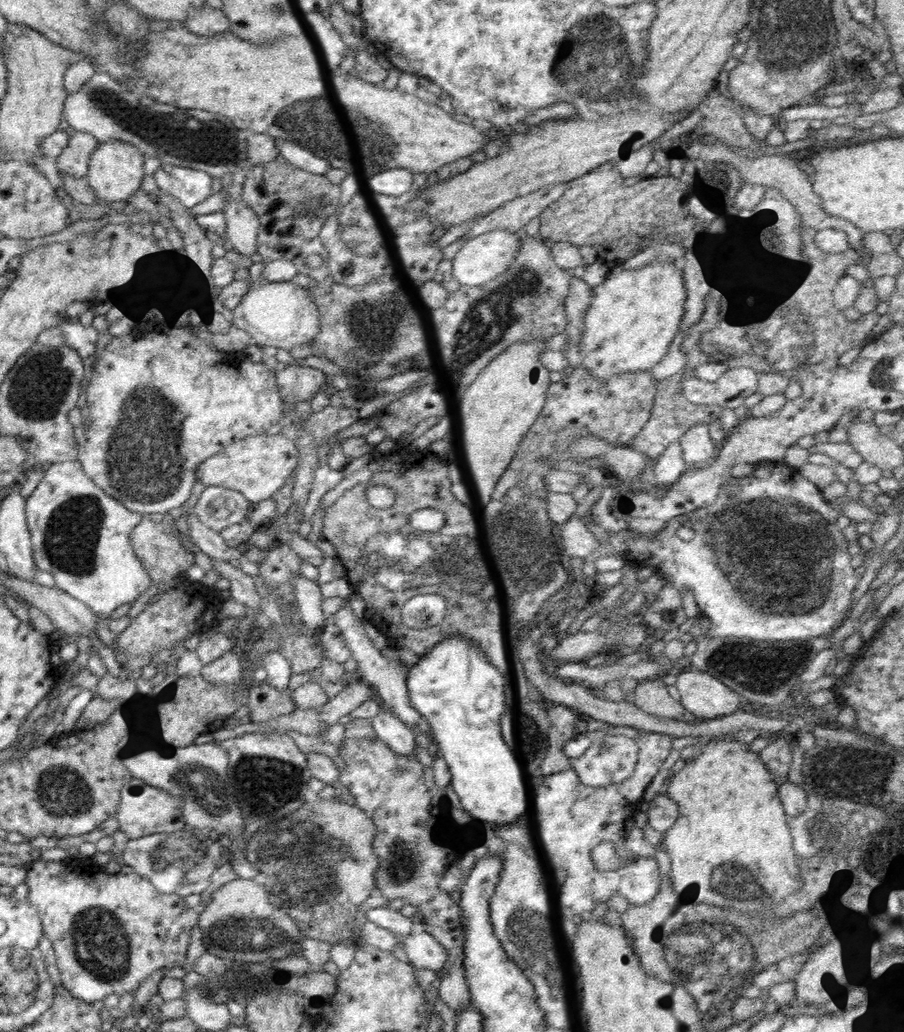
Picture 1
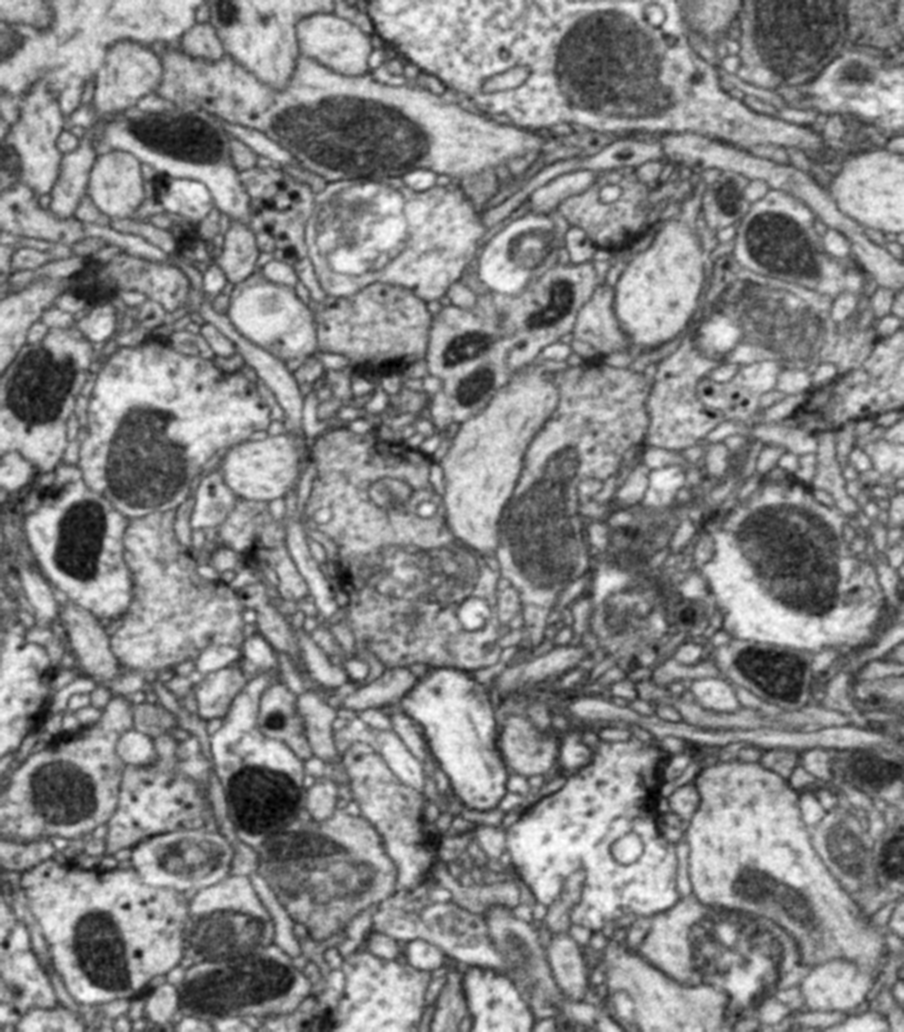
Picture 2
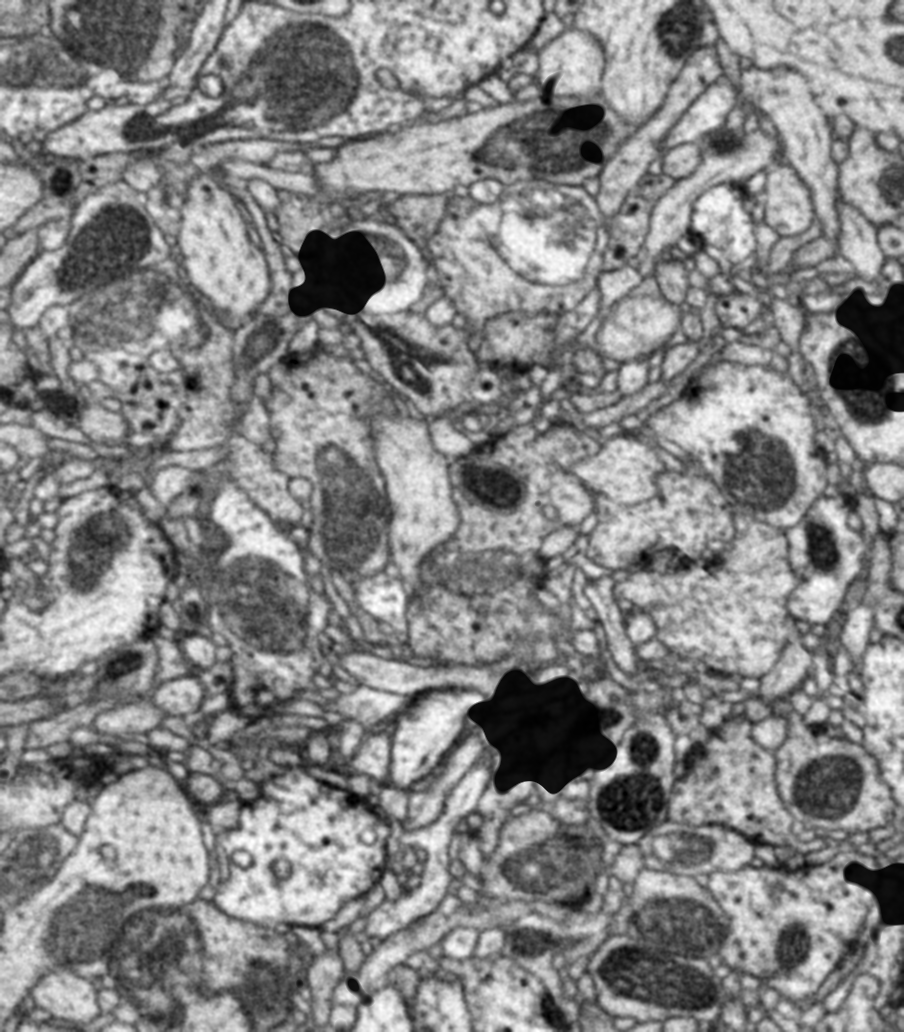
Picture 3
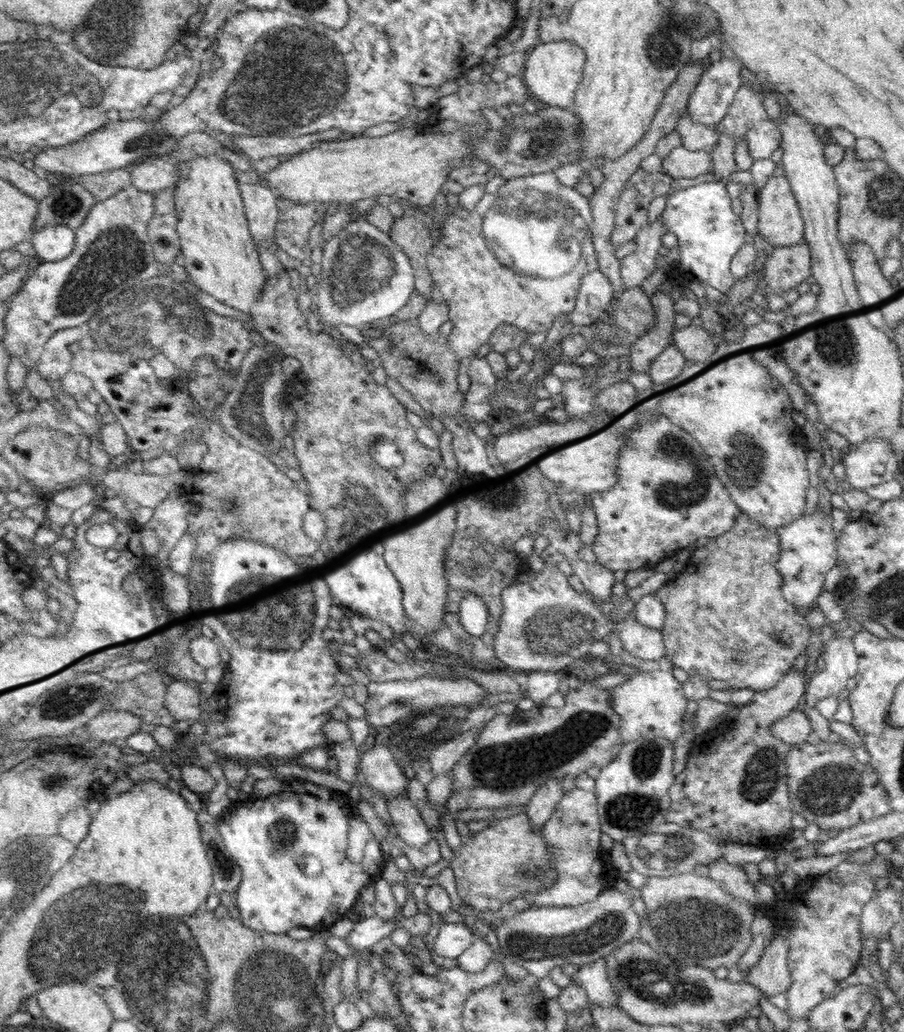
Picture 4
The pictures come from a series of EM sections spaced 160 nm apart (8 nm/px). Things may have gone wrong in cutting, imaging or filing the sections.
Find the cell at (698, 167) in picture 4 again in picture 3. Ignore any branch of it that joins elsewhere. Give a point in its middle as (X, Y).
(679, 162)

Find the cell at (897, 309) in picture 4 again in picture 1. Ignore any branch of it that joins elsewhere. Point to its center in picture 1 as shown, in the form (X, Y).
(73, 161)

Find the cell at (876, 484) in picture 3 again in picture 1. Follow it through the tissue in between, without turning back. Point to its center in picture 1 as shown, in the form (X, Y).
(5, 452)

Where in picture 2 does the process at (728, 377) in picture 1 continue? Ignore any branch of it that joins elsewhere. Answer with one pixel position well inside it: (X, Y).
(739, 400)

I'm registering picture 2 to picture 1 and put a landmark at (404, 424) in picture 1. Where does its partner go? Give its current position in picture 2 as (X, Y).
(386, 429)

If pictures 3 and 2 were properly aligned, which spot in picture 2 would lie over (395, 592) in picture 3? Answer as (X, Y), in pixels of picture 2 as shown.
(500, 599)

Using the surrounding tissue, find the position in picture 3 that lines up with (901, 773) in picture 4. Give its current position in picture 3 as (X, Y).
(894, 769)

